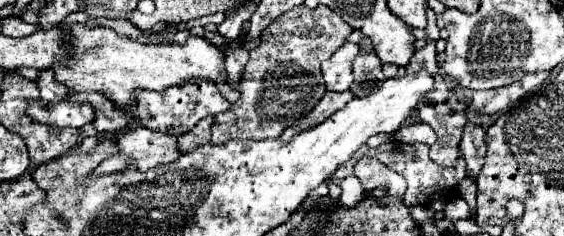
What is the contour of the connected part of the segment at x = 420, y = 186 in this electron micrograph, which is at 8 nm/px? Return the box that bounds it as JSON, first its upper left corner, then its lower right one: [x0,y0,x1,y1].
[331,140,465,206]

